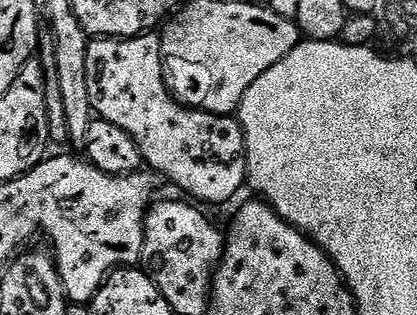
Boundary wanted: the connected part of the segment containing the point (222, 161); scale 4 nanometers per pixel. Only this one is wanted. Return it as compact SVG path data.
M157 32L143 33L141 37L91 40L88 47L88 99L92 99L95 114L103 121L116 123L120 131L128 131L128 135L136 139L136 147L140 147L143 162L159 178L167 177L176 188L183 189L187 198L198 203L207 201L210 205L222 205L247 184L246 140L237 116L225 117L187 109L175 99L162 74L162 38Z

